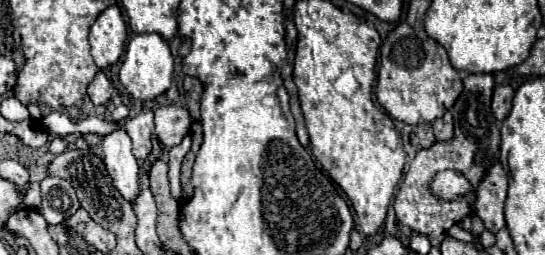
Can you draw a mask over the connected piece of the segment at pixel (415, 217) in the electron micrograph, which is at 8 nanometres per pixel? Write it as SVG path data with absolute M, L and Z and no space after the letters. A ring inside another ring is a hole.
M492 73L468 75L464 79L464 91L460 93L454 107L450 109L450 113L454 115L454 137L444 143L434 143L430 149L418 151L416 159L410 163L410 169L400 185L400 191L394 201L394 209L402 225L426 237L440 239L452 227L452 223L458 223L466 215L470 215L472 205L474 205L474 195L466 195L464 199L452 201L452 203L440 203L432 195L428 185L432 181L432 175L436 175L436 171L458 169L476 187L482 181L482 175L494 163L498 155L498 147L500 147L500 125L490 109L494 85L496 85L496 79Z

